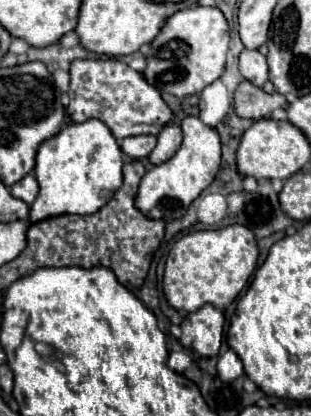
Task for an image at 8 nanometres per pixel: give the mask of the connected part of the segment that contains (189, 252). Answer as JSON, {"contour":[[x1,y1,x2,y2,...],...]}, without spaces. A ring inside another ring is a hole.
{"contour":[[231,224,219,230,189,232,177,240,167,256,163,276,165,298,175,310,195,312,203,304,213,304,217,310,225,310,255,272,257,256,257,240,247,226]]}

